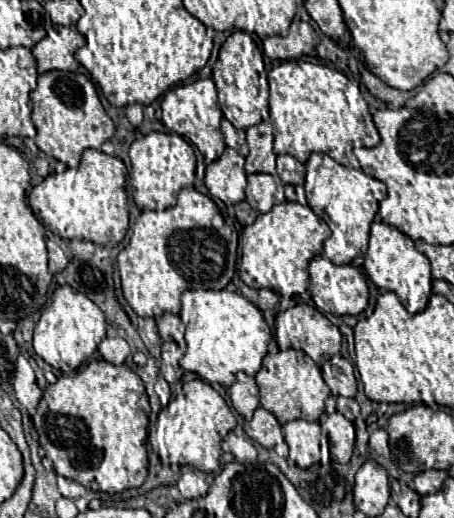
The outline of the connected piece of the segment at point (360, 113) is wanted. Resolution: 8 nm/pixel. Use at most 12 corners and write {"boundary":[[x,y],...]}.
{"boundary":[[311,62],[268,72],[273,151],[359,169],[381,142],[359,84]]}

